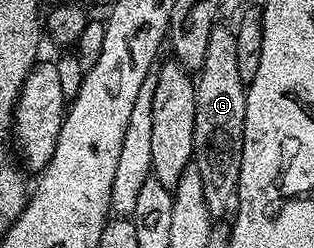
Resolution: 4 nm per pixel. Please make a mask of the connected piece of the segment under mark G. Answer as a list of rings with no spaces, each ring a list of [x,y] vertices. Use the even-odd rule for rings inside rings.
[[[214,25],[207,52],[197,72],[195,88],[193,164],[201,175],[206,206],[212,217],[223,215],[237,198],[243,155],[247,84],[238,75],[237,42],[228,26]]]

